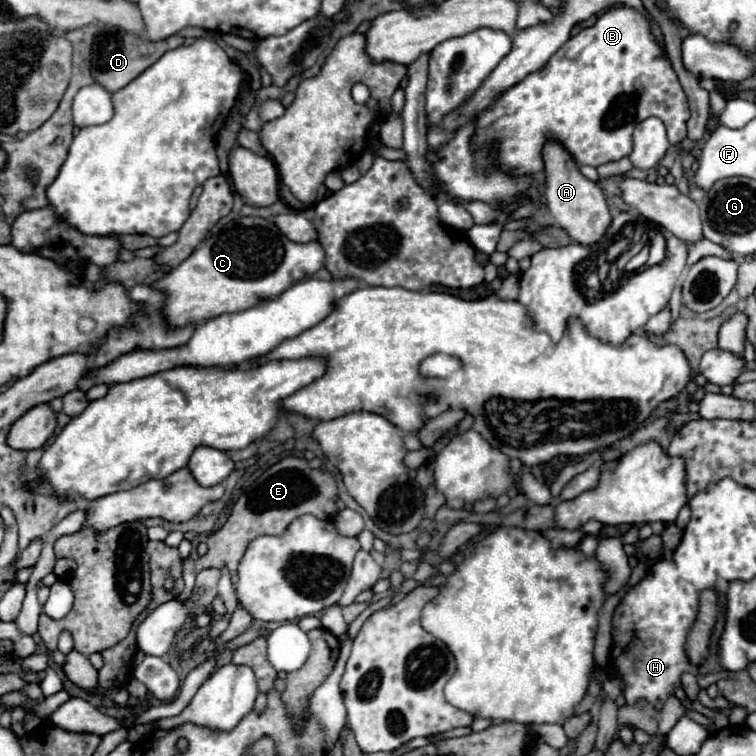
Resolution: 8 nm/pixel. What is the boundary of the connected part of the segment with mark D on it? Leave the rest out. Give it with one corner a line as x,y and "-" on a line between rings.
104,27
94,43
92,49
92,75
94,81
100,83
102,87
106,87
110,93
116,93
118,89
126,87
130,81
134,81
142,71
146,71
152,63
156,63
166,51
176,49
184,43
184,37
180,35
172,35
164,41
158,43
150,43
150,41
142,41
140,37
128,33
128,31
120,31
112,29
112,27

